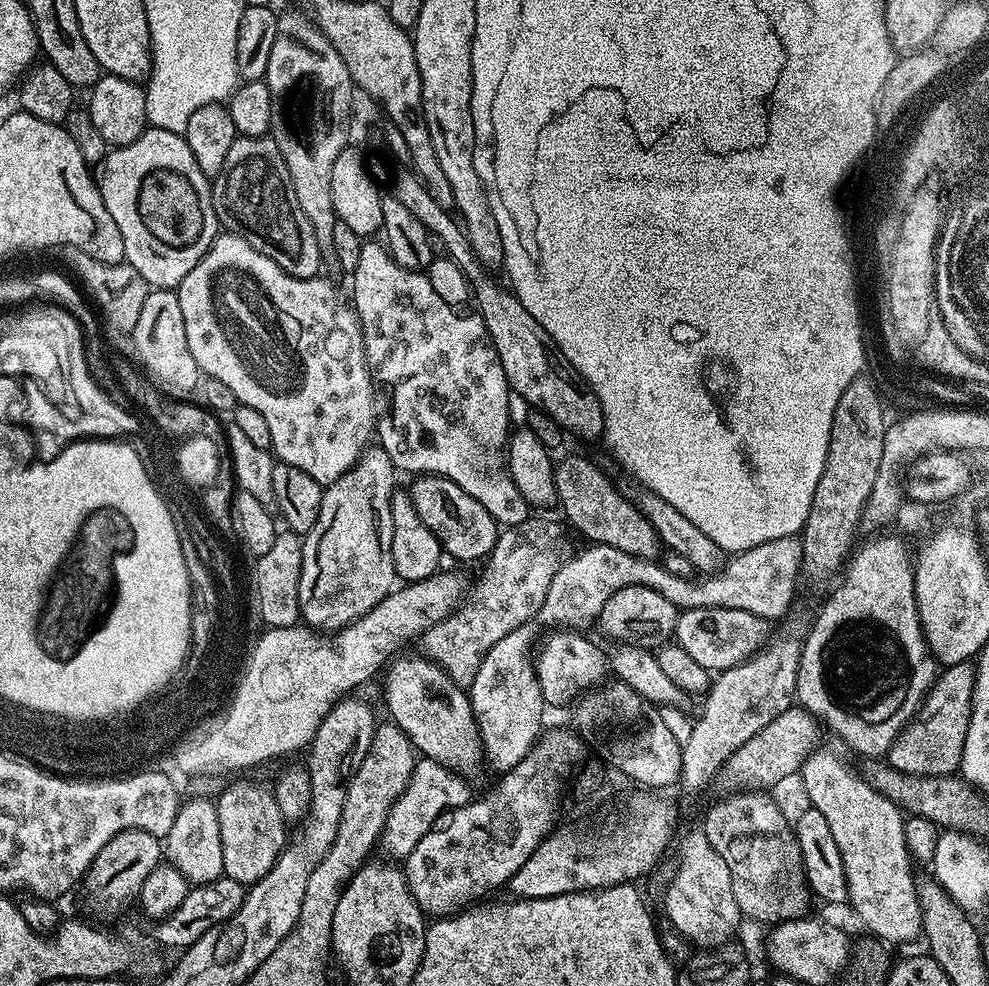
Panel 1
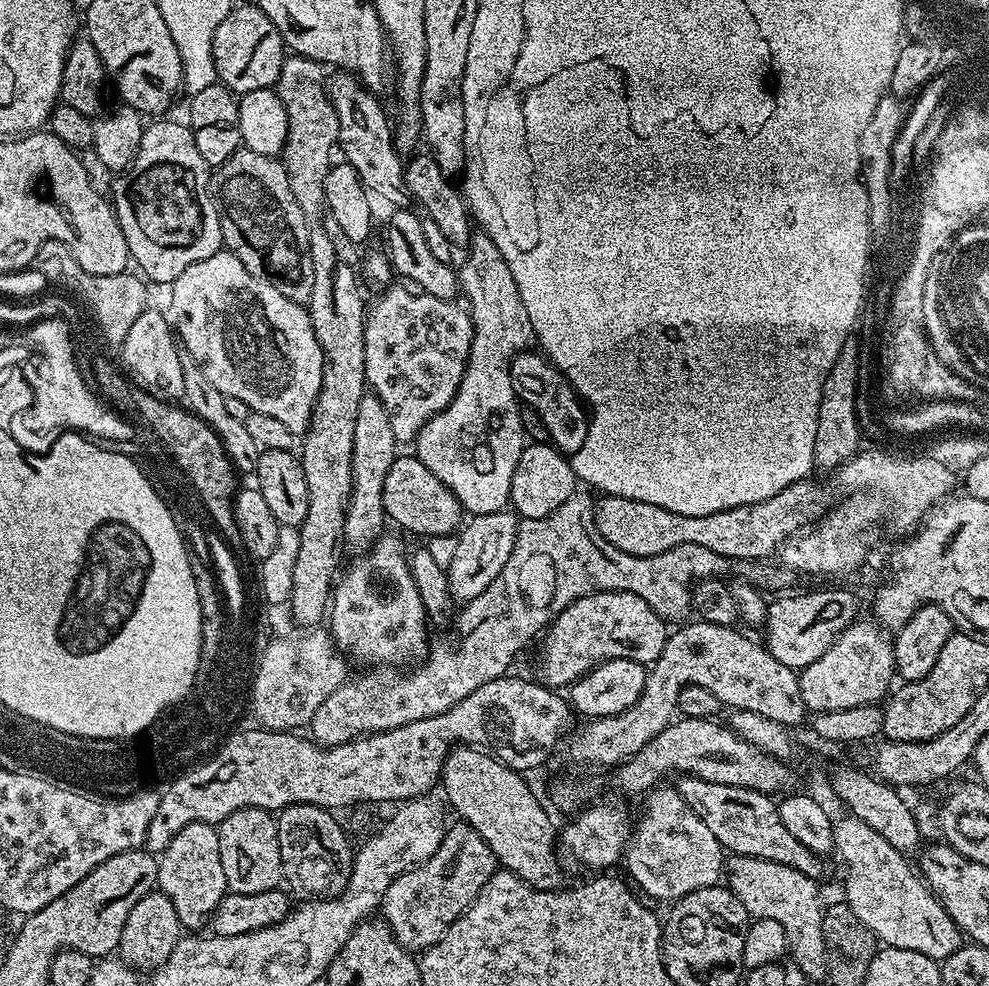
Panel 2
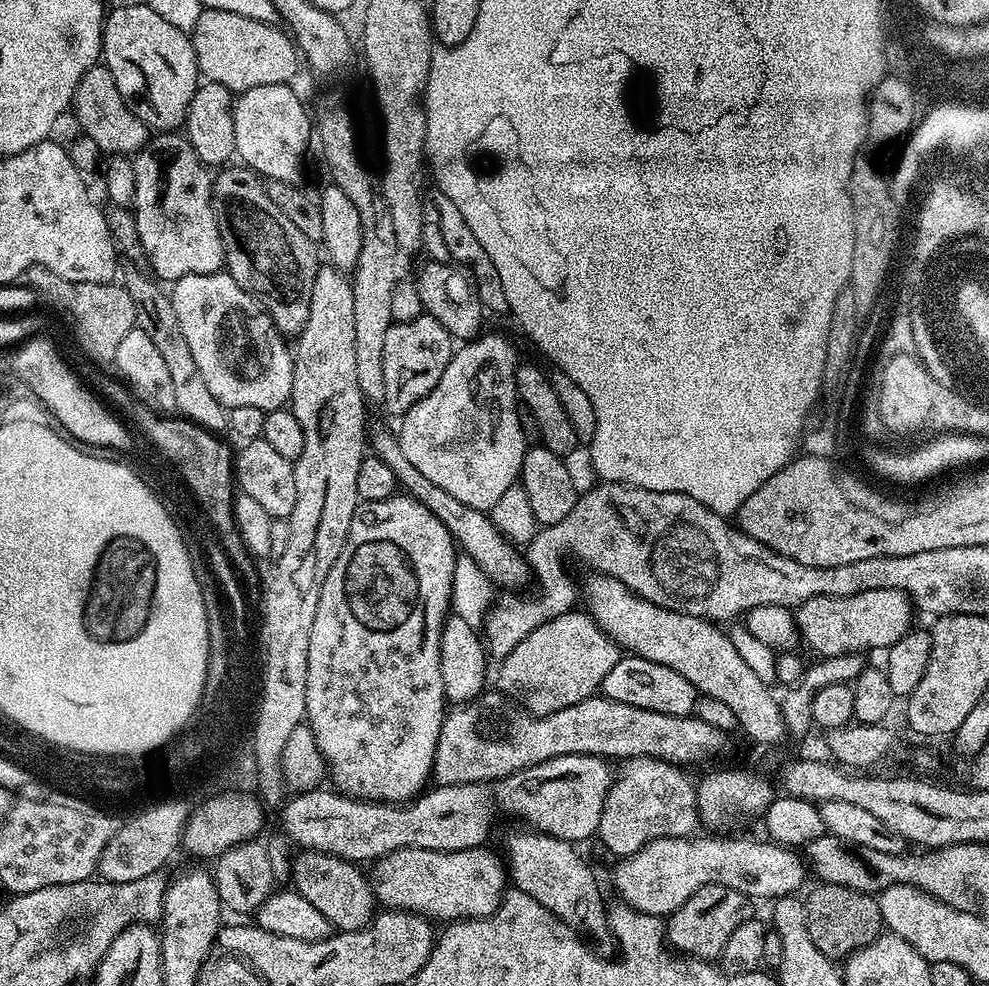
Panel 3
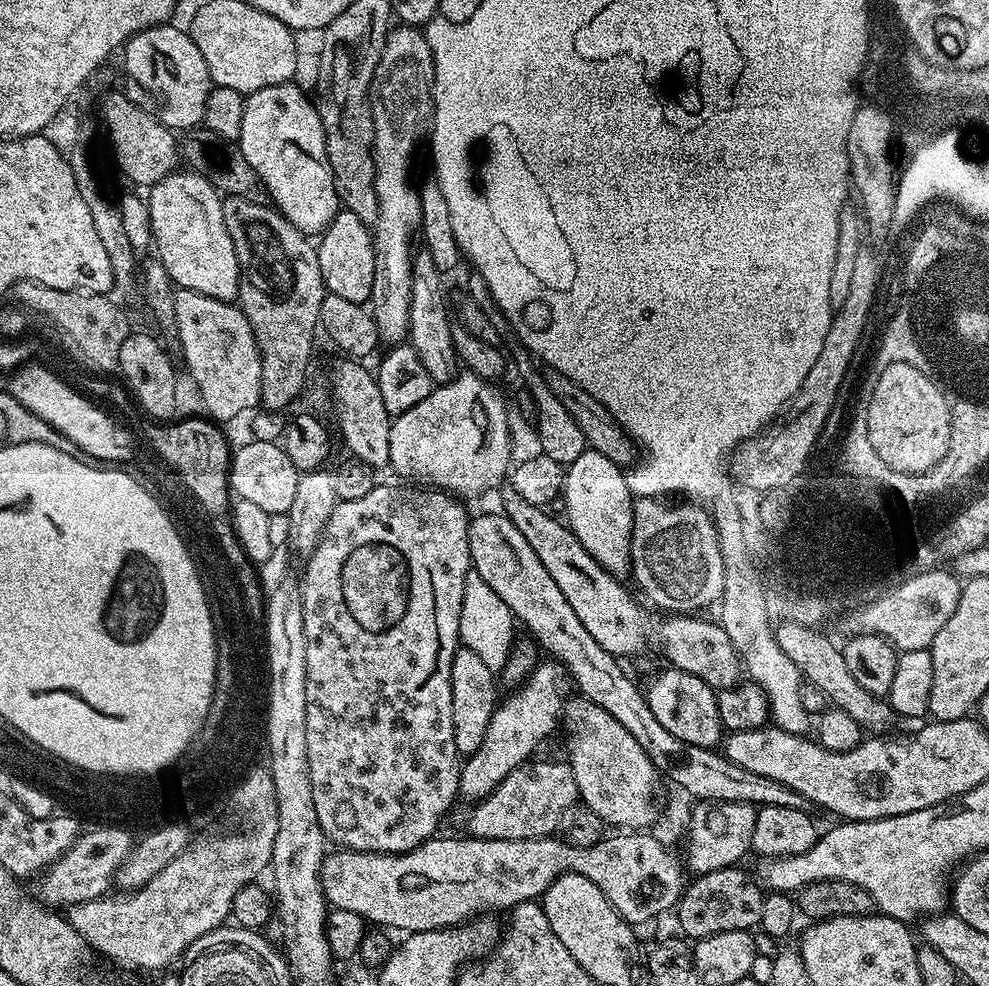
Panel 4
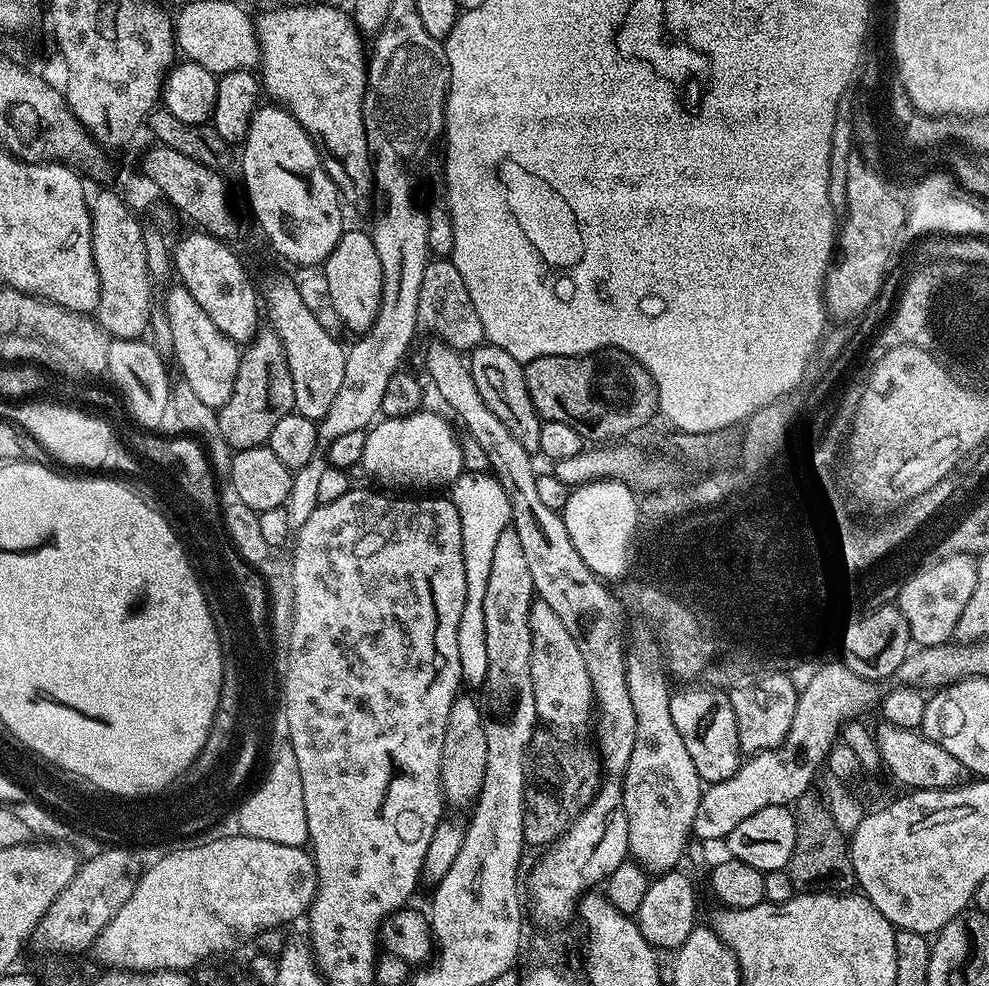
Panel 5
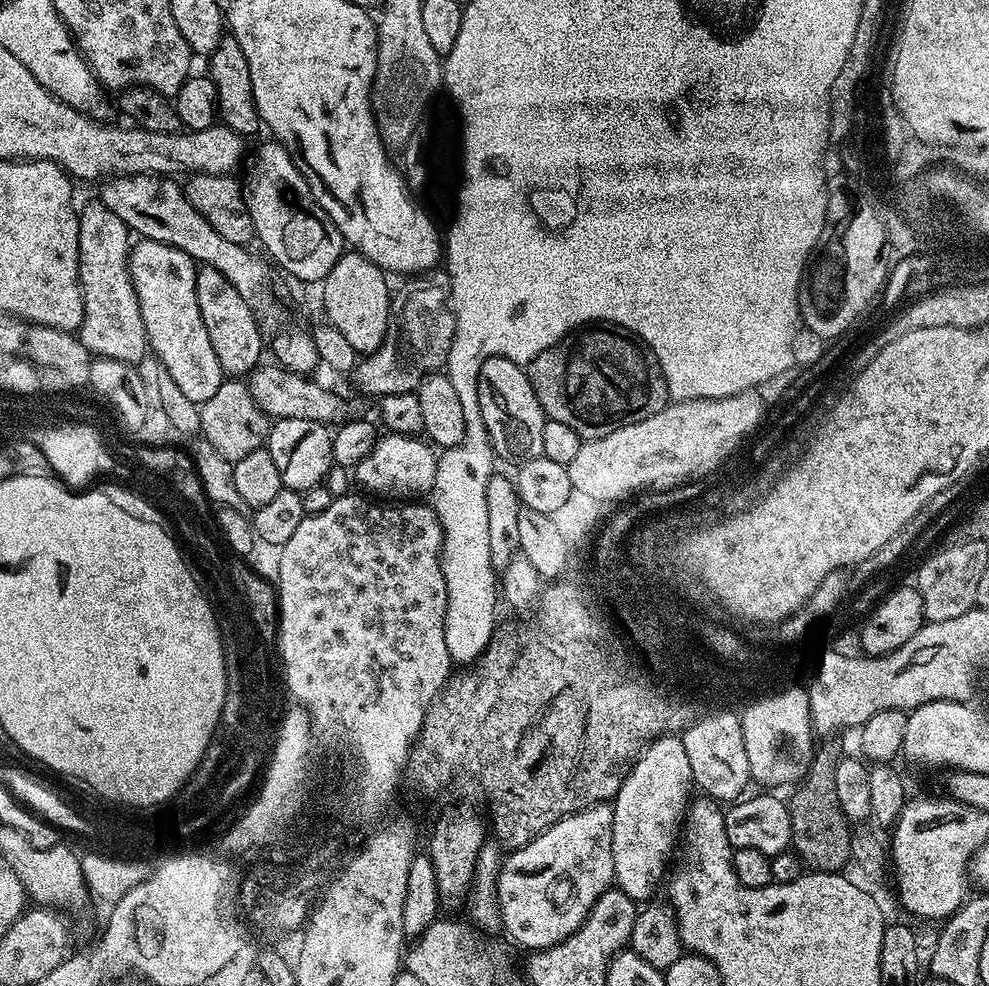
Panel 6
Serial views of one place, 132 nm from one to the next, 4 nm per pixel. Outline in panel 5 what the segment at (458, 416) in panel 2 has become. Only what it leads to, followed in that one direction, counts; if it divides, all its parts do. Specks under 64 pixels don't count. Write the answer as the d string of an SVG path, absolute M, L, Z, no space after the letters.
M421 410L402 418L389 416L367 429L360 464L380 483L377 485L392 490L440 490L443 484L444 487L451 486L465 471L461 441L455 430L436 412Z

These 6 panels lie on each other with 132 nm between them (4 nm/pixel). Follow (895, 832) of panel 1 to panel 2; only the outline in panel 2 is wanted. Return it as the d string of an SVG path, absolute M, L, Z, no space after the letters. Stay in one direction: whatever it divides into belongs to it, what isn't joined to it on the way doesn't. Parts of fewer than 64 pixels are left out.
M845 814L841 820L834 825L832 843L835 855L840 855L844 863L844 896L847 906L858 914L858 922L866 925L881 945L889 948L901 948L902 950L914 950L918 954L926 954L926 958L934 961L942 961L954 950L962 947L962 933L946 914L946 910L937 900L932 889L923 879L907 864L905 853L894 850L878 830L874 830L866 821L859 820L857 816Z

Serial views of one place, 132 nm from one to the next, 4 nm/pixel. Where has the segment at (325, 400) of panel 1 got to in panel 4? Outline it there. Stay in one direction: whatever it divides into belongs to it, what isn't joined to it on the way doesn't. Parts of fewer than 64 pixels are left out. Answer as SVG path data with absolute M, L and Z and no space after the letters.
M177 291L174 302L176 329L180 335L180 352L188 363L188 372L200 391L200 400L213 421L232 420L243 414L247 408L255 409L260 404L262 390L262 362L256 345L256 335L246 314L235 303L226 300L206 298L206 294Z

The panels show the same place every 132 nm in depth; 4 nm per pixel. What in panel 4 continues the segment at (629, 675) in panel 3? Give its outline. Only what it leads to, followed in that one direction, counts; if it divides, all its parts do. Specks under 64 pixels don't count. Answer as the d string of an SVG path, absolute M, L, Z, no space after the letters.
M671 666L665 669L649 682L648 688L646 684L648 705L654 718L658 718L658 722L662 722L662 726L682 743L694 748L715 749L722 740L717 689L686 670Z

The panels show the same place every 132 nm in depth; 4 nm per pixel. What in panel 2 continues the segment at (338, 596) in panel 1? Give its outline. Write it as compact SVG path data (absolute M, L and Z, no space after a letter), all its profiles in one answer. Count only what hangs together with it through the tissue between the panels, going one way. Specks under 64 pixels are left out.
M365 391L362 402L358 402L358 418L354 422L354 454L352 455L352 493L348 499L348 512L344 516L344 539L349 545L367 549L376 543L385 531L386 515L382 502L382 490L386 486L386 474L390 474L390 466L398 455L398 442L394 438L394 430L390 427L390 414L386 414L386 406L376 397L376 393Z

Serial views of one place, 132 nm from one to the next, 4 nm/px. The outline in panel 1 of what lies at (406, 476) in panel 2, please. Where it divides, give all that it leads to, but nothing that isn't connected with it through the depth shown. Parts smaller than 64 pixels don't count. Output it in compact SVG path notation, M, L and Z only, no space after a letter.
M420 474L410 487L410 495L418 518L430 526L430 530L438 538L441 549L448 552L456 560L478 560L487 557L496 544L498 525L488 511L462 486L458 486L445 476L430 476Z

